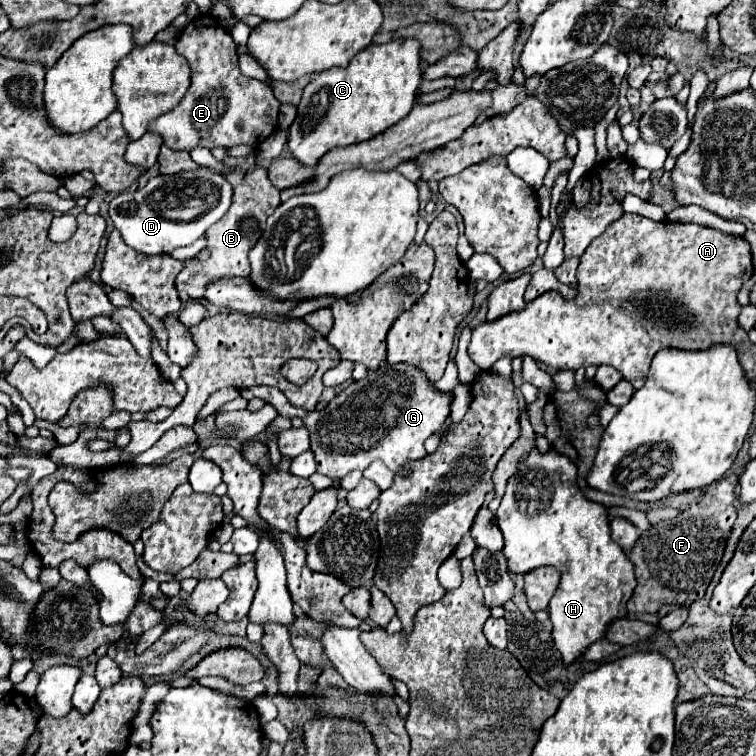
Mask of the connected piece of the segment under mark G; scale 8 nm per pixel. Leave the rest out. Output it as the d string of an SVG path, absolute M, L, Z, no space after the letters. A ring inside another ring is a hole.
M411 363L387 365L369 371L367 377L351 381L319 413L293 407L275 387L251 387L241 391L241 395L245 399L265 399L283 417L301 417L311 435L311 451L315 453L317 473L339 479L355 469L365 471L375 459L381 459L391 471L399 471L409 459L425 457L427 451L423 443L427 437L441 431L453 403L451 393L439 391L427 375Z

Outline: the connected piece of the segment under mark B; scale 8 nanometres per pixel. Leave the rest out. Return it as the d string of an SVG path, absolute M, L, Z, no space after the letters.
M239 163L233 173L227 175L229 183L233 185L233 203L225 217L221 217L215 225L207 229L207 247L211 251L211 257L207 261L191 259L189 265L177 275L177 289L185 291L193 299L201 299L207 291L209 283L227 279L227 277L247 277L251 273L249 265L249 251L257 245L259 237L265 229L267 209L277 207L279 201L279 189L273 187L273 183L267 177L267 169L255 163Z

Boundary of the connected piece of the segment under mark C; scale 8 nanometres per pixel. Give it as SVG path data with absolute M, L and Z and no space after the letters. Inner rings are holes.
M393 39L365 47L347 67L319 73L309 81L297 117L289 129L289 149L303 165L313 167L329 149L347 147L395 125L411 111L421 83L421 45L415 39Z

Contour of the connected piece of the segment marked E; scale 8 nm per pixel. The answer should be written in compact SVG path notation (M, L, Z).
M201 17L191 21L175 43L177 53L189 61L191 87L175 109L149 123L149 131L161 135L165 145L175 151L191 151L197 145L213 149L241 143L257 149L277 129L281 103L267 83L239 71L239 55L229 31L217 23L203 23Z

